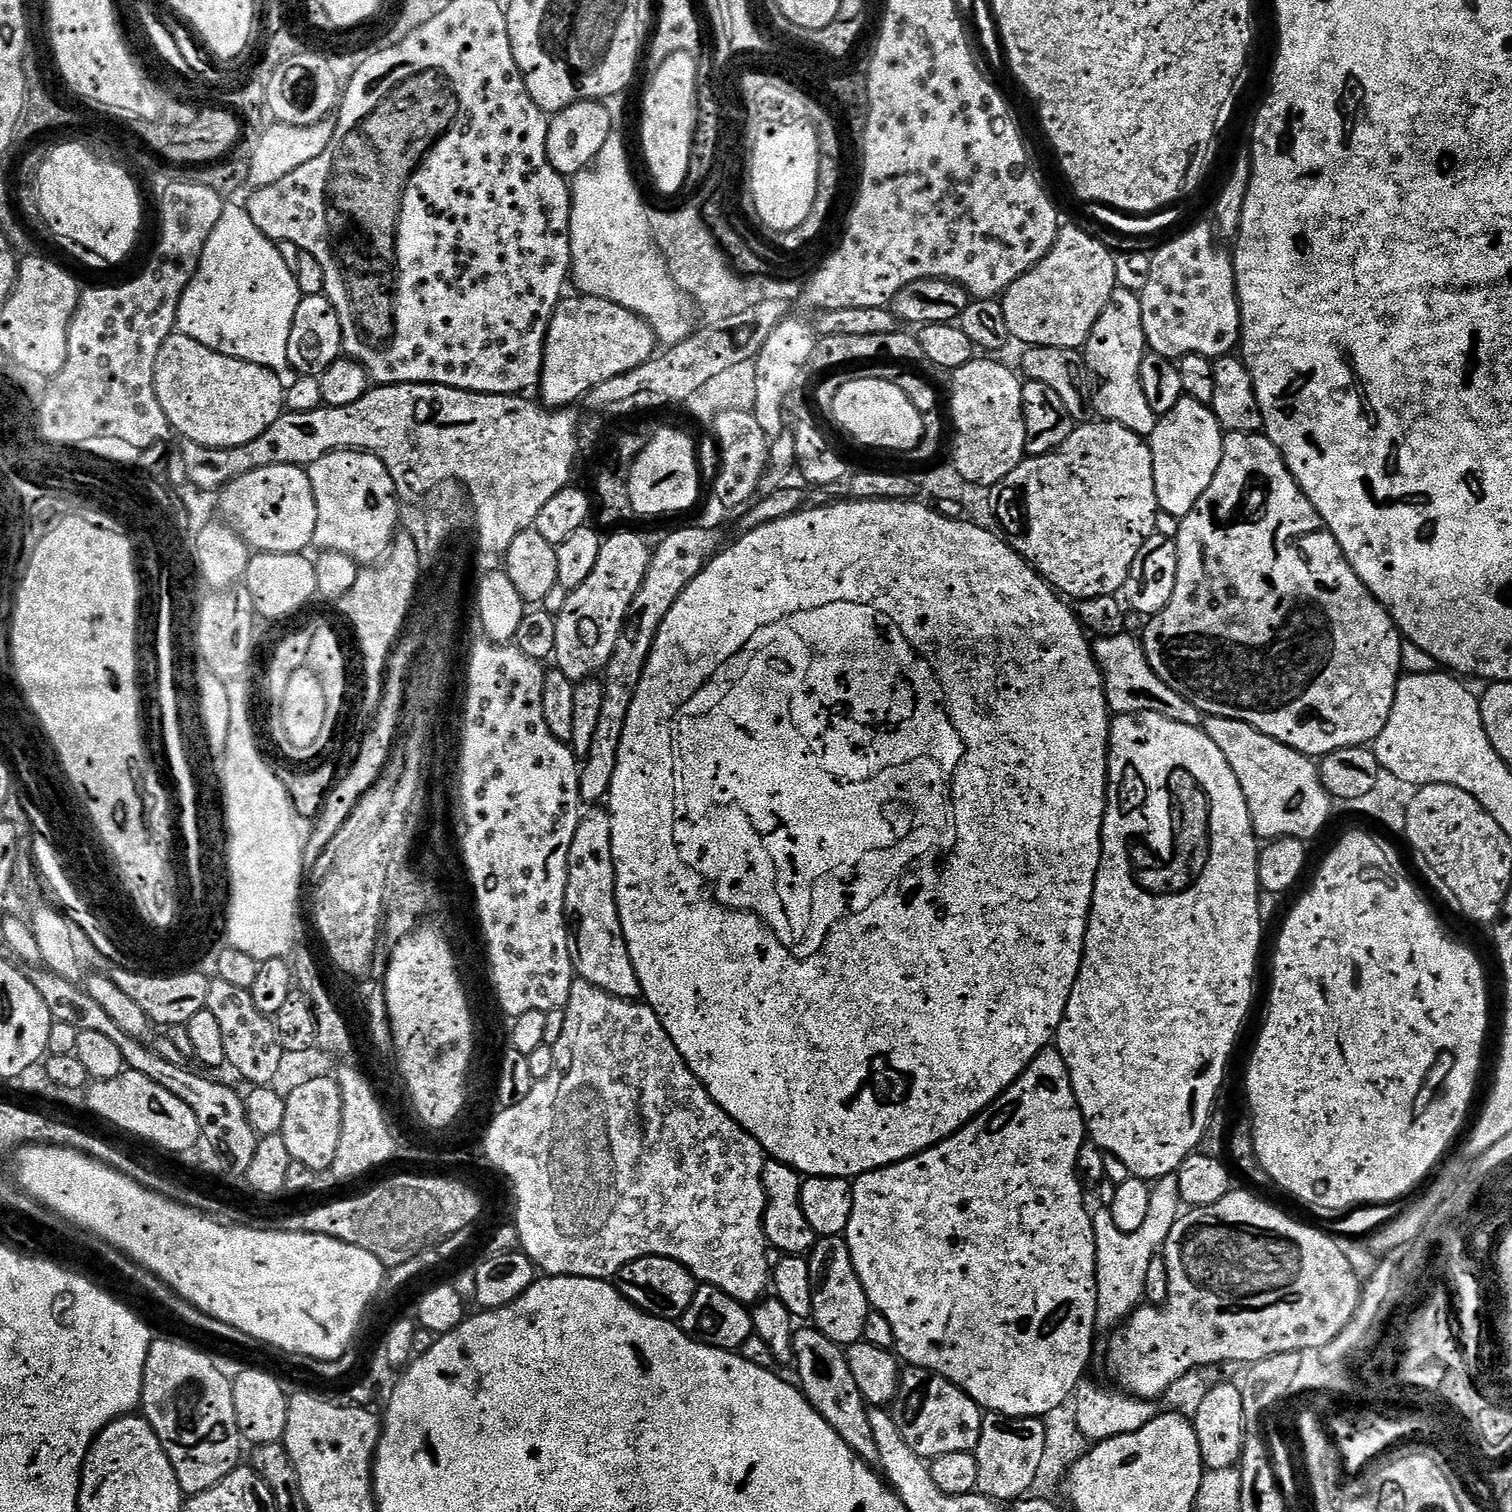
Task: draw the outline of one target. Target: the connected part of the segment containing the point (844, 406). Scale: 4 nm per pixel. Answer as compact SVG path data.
M864 376L861 380L850 378L846 382L846 386L842 386L842 390L838 390L835 396L831 397L832 416L857 440L860 444L869 444L872 448L893 448L896 452L904 452L914 450L920 444L920 439L924 433L924 423L918 414L918 410L914 410L914 406L910 402L910 398L906 398L906 394L902 394L899 383L888 380L875 380L872 376Z

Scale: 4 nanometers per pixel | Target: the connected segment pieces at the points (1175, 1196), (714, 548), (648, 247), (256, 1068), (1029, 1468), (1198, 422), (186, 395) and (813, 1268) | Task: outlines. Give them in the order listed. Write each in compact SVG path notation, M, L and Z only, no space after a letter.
M1176 1175L1164 1176L1152 1184L1150 1211L1146 1222L1133 1232L1123 1232L1114 1226L1111 1211L1101 1210L1092 1218L1094 1238L1096 1239L1096 1289L1098 1290L1097 1325L1119 1326L1141 1307L1145 1299L1146 1273L1152 1259L1161 1255L1174 1222L1182 1215L1182 1201L1178 1190Z
M676 528L660 545L652 548L650 566L646 578L630 602L630 610L624 619L624 628L618 634L614 654L602 673L604 695L602 710L595 727L594 740L589 754L583 757L580 769L580 799L585 805L596 806L607 797L614 782L614 766L618 766L618 746L622 742L622 730L626 726L626 714L630 714L630 702L638 694L638 682L646 670L646 662L652 653L658 630L670 614L670 606L678 602L682 590L705 568L712 557L721 551L720 536L712 528Z
M613 130L606 138L606 146L602 146L602 150L598 150L595 160L584 169L583 172L576 173L574 179L570 184L572 190L572 213L570 214L570 250L572 251L572 267L570 269L571 283L576 283L581 293L585 296L597 296L598 298L608 299L610 302L619 304L625 307L626 310L633 311L634 314L640 315L648 320L652 328L656 331L656 337L665 345L671 346L679 344L680 341L685 340L687 336L692 335L694 325L697 323L696 316L692 313L694 304L684 291L676 284L674 278L668 272L667 262L664 261L664 256L657 247L656 237L652 235L652 228L648 221L649 205L644 205L644 200L640 197L640 188L636 185L636 180L632 177L632 164L628 161L628 148L624 145L624 136L620 130Z
M219 978L213 979L208 986L208 1009L210 1014L214 1014L219 1028L222 1030L222 1039L226 1042L226 1058L228 1059L227 1067L233 1068L248 1086L272 1086L277 1083L276 1079L280 1076L280 1071L284 1068L284 1059L286 1053L282 1042L278 1038L276 1021L271 1016L262 1014L258 1006L254 1003L251 992L242 990L233 984L222 982Z
M988 1412L975 1451L978 1462L976 1492L1001 1502L1015 1502L1027 1497L1033 1491L1038 1466L1045 1453L1047 1428L1048 1424L1039 1416L1003 1416Z
M1183 395L1165 416L1157 419L1148 445L1154 458L1154 490L1161 512L1183 518L1194 510L1194 502L1206 494L1206 486L1218 474L1226 433L1211 407Z
M178 330L170 338L166 338L166 342L162 342L162 350L158 350L154 382L158 402L173 433L177 437L185 436L183 439L189 444L201 444L207 448L233 448L246 442L254 442L254 438L258 438L262 430L270 430L270 426L274 426L274 422L278 422L280 415L286 411L286 389L282 382L278 382L278 374L257 364L218 354L210 350L210 346L202 346L202 342L194 342L194 338Z
M843 1236L819 1237L811 1250L808 1265L814 1285L814 1306L811 1315L814 1326L822 1334L826 1334L826 1338L841 1346L861 1343L864 1340L864 1327L870 1305L862 1282L854 1270L848 1241Z

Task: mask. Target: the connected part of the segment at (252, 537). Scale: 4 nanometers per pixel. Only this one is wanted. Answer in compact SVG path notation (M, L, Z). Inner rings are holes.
M266 466L262 470L254 470L250 474L242 474L242 478L234 478L225 488L220 489L218 499L220 499L220 508L224 511L222 513L223 519L240 533L240 537L248 543L249 549L256 552L273 552L274 554L300 554L305 551L304 547L309 547L312 544L314 530L318 522L318 510L314 502L314 490L310 486L310 478L304 468L299 468L298 466Z

